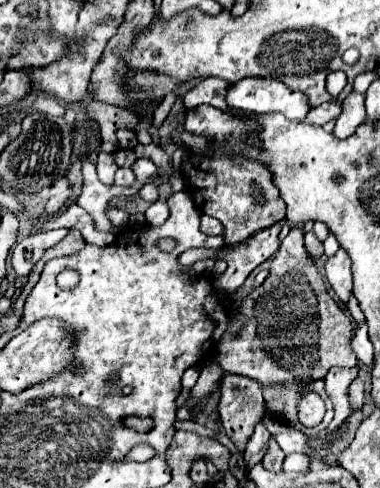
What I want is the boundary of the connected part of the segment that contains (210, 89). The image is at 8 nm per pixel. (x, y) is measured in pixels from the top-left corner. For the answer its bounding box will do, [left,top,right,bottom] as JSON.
[181,78,229,110]

